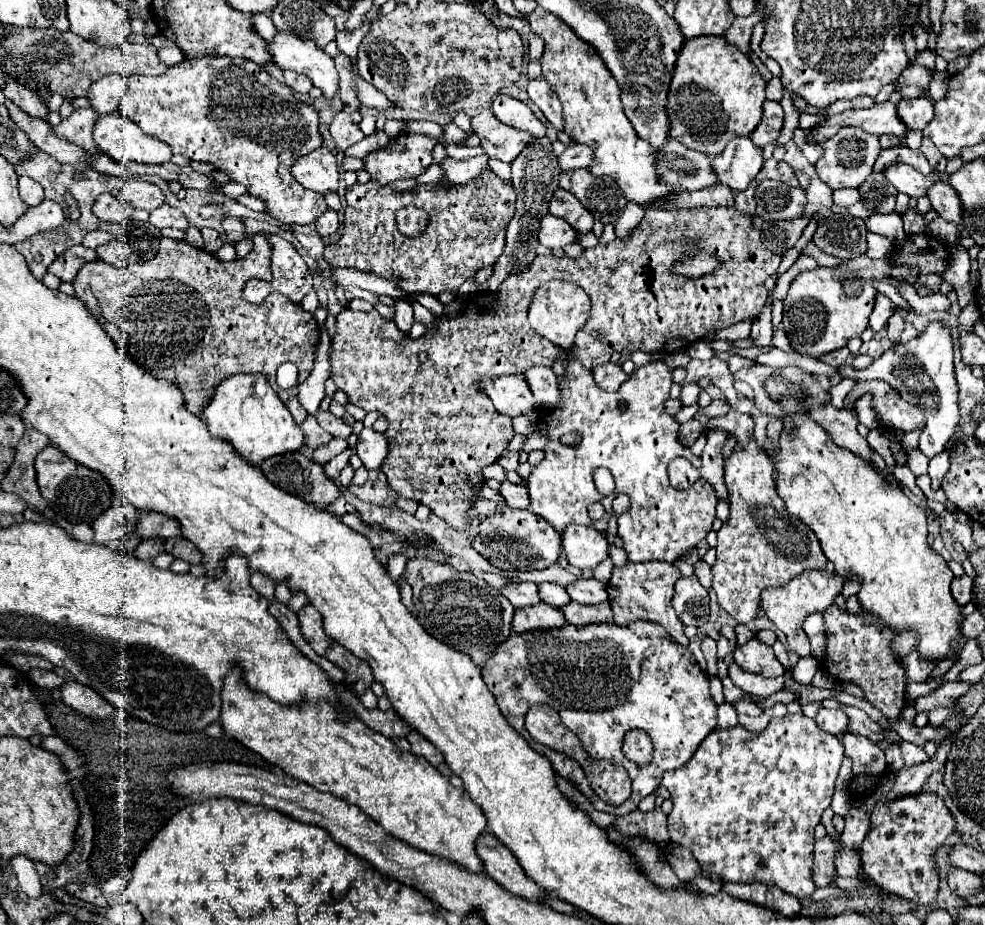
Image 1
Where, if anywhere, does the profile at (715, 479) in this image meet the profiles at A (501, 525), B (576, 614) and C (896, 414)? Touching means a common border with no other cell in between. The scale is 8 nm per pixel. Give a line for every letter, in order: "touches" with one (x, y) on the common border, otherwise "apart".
A: apart
B: apart
C: apart

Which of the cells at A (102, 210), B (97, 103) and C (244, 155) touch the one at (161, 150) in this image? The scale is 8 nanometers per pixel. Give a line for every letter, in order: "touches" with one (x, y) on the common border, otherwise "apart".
A: apart
B: touches (108, 113)
C: touches (144, 132)

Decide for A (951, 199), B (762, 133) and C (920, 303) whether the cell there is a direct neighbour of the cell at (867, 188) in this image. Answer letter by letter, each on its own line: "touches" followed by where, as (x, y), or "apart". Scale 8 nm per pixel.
A: apart
B: apart
C: apart

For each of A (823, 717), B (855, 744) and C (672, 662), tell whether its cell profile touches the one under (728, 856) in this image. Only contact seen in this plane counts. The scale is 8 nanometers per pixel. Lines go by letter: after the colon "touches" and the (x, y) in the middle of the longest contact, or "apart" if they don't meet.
A: touches (823, 729)
B: touches (843, 749)
C: touches (687, 761)

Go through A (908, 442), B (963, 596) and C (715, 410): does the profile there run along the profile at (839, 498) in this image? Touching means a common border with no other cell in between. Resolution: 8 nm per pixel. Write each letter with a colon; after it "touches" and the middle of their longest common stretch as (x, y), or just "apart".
A: apart
B: touches (952, 594)
C: apart

